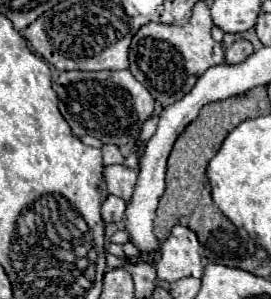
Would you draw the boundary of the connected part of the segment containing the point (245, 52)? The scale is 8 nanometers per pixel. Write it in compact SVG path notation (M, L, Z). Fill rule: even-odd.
M240 39L236 41L234 45L230 45L226 49L226 63L240 63L242 59L246 59L250 53L252 53L252 43L246 41L246 39Z

